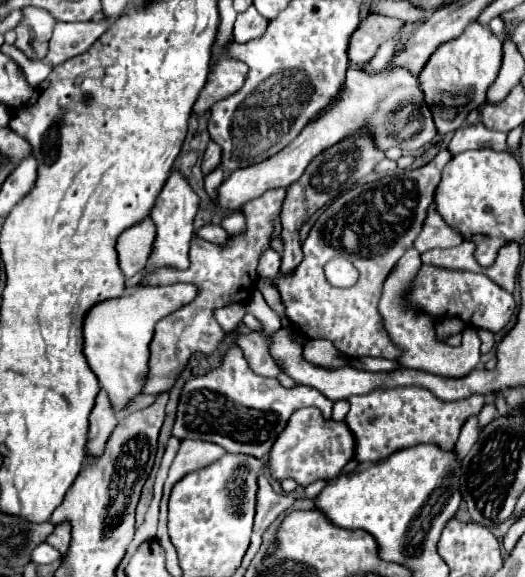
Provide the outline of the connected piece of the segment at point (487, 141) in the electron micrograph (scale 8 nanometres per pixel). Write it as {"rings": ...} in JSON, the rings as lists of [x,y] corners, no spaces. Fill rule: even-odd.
{"rings":[[[481,122],[463,126],[455,132],[449,142],[449,152],[455,156],[459,152],[471,150],[471,148],[493,148],[493,150],[507,150],[507,134],[505,132],[493,132],[487,130]]]}

